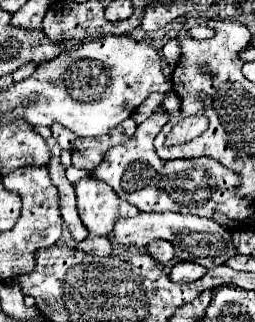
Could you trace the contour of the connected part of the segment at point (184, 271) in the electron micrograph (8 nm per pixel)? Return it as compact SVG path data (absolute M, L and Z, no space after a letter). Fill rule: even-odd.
M176 263L172 267L172 281L174 283L192 283L196 279L200 279L202 275L206 275L206 269L202 265L196 265L196 263Z

